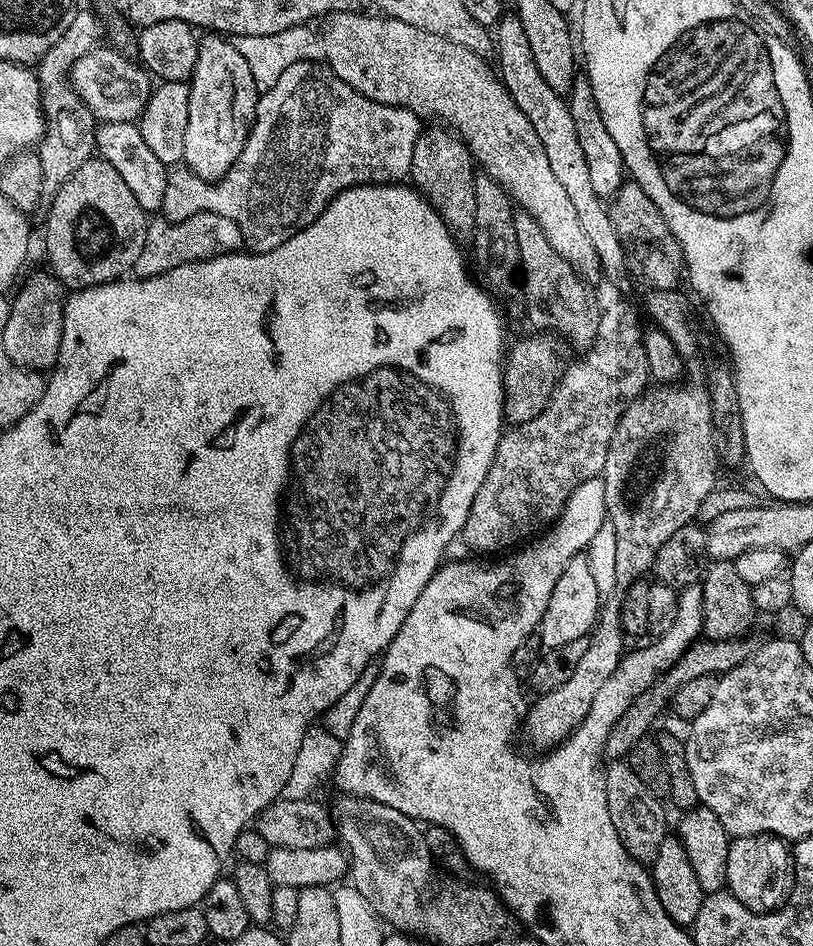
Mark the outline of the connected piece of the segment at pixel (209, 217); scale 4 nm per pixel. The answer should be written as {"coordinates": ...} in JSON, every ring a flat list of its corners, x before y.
{"coordinates":[[199,212,190,214,190,218,182,218,182,222,156,219,149,223,146,230,146,242,142,242,142,251,138,253,131,270,133,277,166,274,166,270,174,270,176,266,202,262,222,254,239,252,244,248,242,230,238,230,238,222,230,222,230,218,222,218,222,214]]}

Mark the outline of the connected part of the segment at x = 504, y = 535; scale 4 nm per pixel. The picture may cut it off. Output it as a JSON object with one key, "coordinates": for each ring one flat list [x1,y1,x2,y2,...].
{"coordinates":[[616,300,613,304,605,303,600,313,598,334,588,351,579,359,577,364,569,363,565,367,564,375,560,377,560,383,556,385,550,402,546,402,538,418,530,418,530,422,509,427,501,435,494,458,490,462,490,470,486,478,482,478,482,486,478,486,478,494,474,494,470,514,464,523,462,535,473,553,504,554,515,549,521,542,531,541,537,534,556,523,575,488,603,473,606,454,610,450,610,442,622,414,634,401,640,399,650,384,639,314,624,300]]}

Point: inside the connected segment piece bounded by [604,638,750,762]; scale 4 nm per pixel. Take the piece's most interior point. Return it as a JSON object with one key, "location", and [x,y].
{"location":[706,657]}

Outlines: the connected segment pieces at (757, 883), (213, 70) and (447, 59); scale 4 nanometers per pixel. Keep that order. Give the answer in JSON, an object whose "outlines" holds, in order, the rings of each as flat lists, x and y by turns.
{"outlines":[[[737,836,726,854,726,888,751,912,775,912,792,894,794,869,789,841,778,836]],[[220,34,205,36,208,37,200,40,198,62,192,71,192,78,187,81,190,92,190,114,187,115,183,163,203,180,215,182,228,173,230,166,234,166,238,154,242,154,242,150,246,147,246,138,256,120,258,89,254,82,254,74,250,74,246,58,238,54,235,43]],[[356,11,333,12,323,21,323,59,332,72,338,74,342,82,358,90,358,94,374,102,405,108,420,117,421,121,439,122,455,132,470,150,473,161,484,167,481,168,483,175,494,178,494,182,498,182,523,211,532,215,534,222,542,226,550,246,554,246,554,250,570,262,576,273,589,282,595,281,595,276,601,275,598,254,590,238,586,238,566,190,550,170,550,161,546,159,546,150,542,150,542,142,538,142,538,134,534,134,526,114,522,114,514,98,510,98,493,65,485,57,466,50,466,46,458,46,433,32,379,14,363,16]]]}

